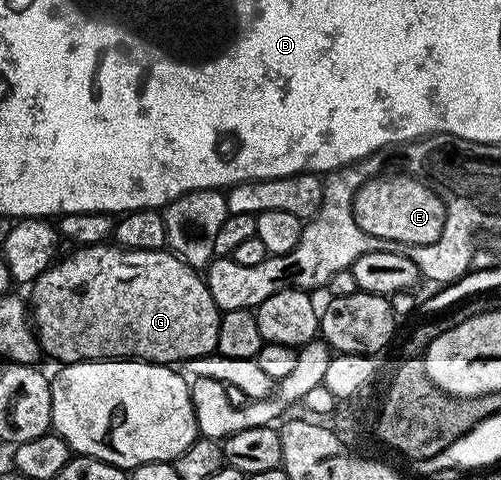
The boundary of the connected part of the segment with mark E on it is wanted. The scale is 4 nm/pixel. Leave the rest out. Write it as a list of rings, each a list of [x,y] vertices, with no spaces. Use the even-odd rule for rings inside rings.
[[[405,173],[387,176],[370,179],[353,198],[353,216],[359,229],[369,236],[385,239],[395,245],[409,246],[437,241],[446,225],[446,207],[440,195],[414,176]]]

